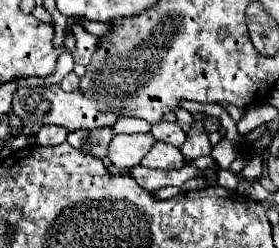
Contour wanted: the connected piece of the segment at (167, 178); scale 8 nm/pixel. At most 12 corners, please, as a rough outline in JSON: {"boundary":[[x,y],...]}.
{"boundary":[[191,164],[181,170],[151,170],[135,166],[127,174],[141,188],[153,192],[181,186],[189,178],[203,176]]}

